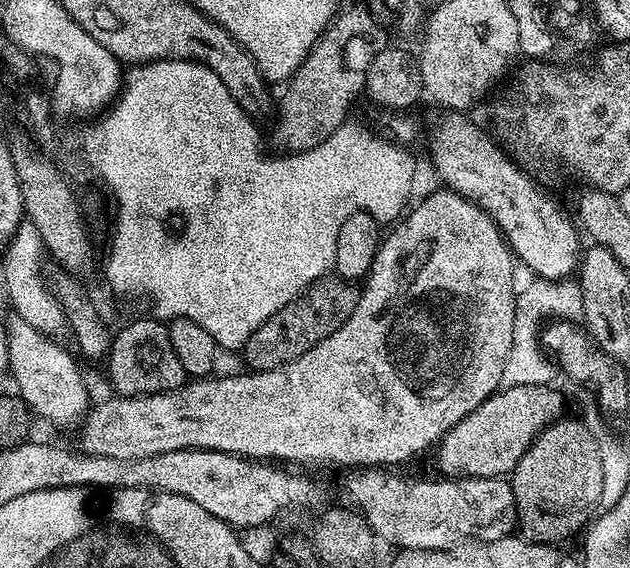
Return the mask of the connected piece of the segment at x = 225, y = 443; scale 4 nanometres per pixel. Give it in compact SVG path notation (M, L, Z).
M412 210L406 212L405 218L402 221L396 222L390 228L391 236L384 238L379 245L379 252L375 255L375 260L371 266L371 274L365 280L365 286L359 291L359 300L353 309L353 313L349 313L349 317L345 321L345 325L341 325L341 329L337 329L337 333L333 333L329 337L325 337L325 341L321 341L313 349L309 349L301 356L300 359L295 359L292 363L284 363L283 366L273 369L272 371L251 371L247 375L223 375L220 379L216 377L203 377L198 381L188 382L186 385L176 389L176 391L169 391L162 395L136 395L134 397L110 397L104 403L99 403L88 410L85 418L82 420L79 431L78 446L82 448L88 455L100 455L101 457L113 457L117 459L140 459L141 457L153 457L157 453L169 453L170 451L190 451L192 449L197 451L223 451L226 455L242 455L245 459L254 459L256 461L267 461L277 457L279 459L288 459L291 463L332 463L335 467L351 467L347 469L375 469L380 465L391 465L387 463L403 463L406 459L411 459L414 455L422 453L426 447L434 448L439 440L452 431L461 420L469 413L473 413L473 409L477 409L477 405L481 405L490 395L500 388L501 373L505 370L505 361L508 360L509 349L512 348L512 332L513 332L513 317L515 298L517 296L517 286L515 287L515 267L517 268L516 260L513 258L513 252L507 246L507 241L503 237L499 226L491 220L490 215L483 219L483 223L467 223L467 219L471 219L471 215L463 215L463 219L459 219L459 215L455 215L455 219L451 219L451 223L447 223L447 215L439 215L439 219L435 219L435 215L431 215L431 211L423 211L423 219L419 219L419 215L415 215Z

